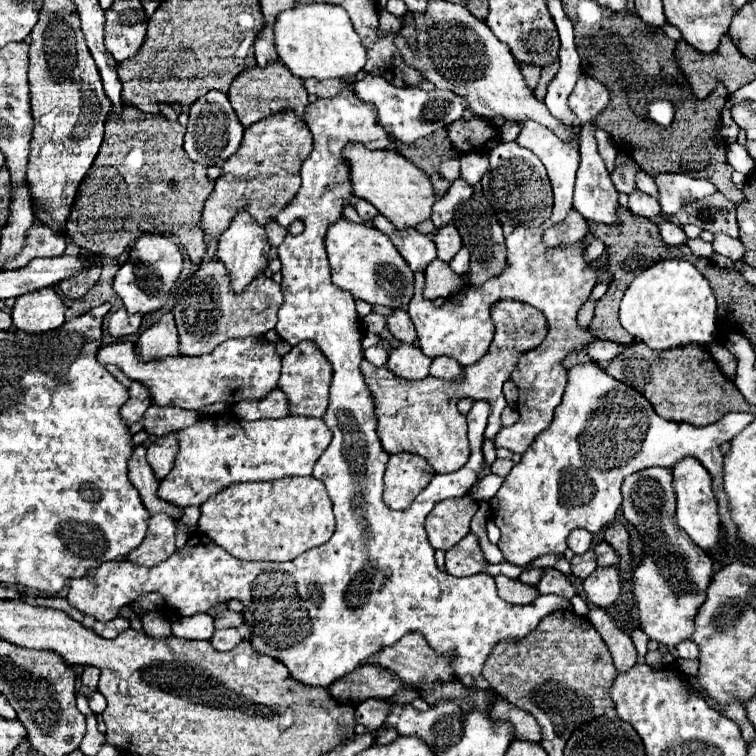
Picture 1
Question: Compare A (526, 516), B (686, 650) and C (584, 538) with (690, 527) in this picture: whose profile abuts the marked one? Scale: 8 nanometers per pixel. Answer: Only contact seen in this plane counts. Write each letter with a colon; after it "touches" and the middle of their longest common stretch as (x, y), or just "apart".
A: touches (700, 462)
B: apart
C: apart

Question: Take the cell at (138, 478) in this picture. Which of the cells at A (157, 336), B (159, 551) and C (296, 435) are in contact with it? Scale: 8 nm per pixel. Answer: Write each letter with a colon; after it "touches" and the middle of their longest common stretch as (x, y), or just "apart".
A: apart
B: touches (167, 515)
C: touches (165, 499)

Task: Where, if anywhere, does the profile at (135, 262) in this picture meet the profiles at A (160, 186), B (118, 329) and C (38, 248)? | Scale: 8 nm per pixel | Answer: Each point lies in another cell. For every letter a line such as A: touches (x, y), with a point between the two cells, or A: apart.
A: touches (158, 234)
B: touches (130, 313)
C: apart

